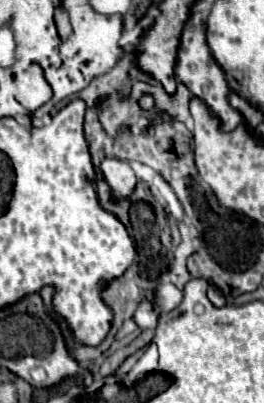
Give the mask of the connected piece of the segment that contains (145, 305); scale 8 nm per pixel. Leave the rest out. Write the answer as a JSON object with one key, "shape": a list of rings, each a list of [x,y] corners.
{"shape":[[[143,301],[135,313],[133,313],[133,321],[141,327],[141,329],[155,329],[157,325],[157,315],[161,311],[151,303],[151,301]]]}

